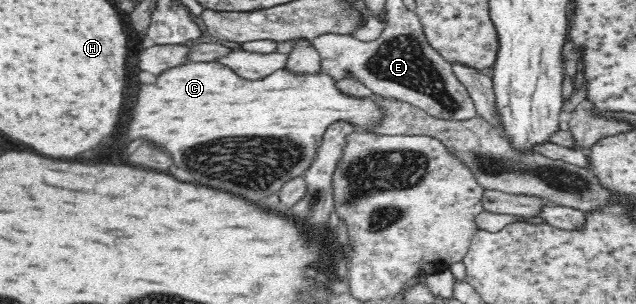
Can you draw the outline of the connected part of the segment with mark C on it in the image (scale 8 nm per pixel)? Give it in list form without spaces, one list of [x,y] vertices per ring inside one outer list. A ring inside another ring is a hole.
[[[189,61],[159,74],[155,84],[139,86],[131,118],[113,148],[145,138],[169,152],[195,184],[257,200],[275,194],[287,178],[303,176],[315,160],[317,140],[333,122],[349,120],[368,128],[382,118],[373,99],[349,97],[337,90],[335,83],[323,72],[293,76],[287,70],[277,70],[265,80],[245,82],[217,61]],[[249,148],[261,150],[251,160],[255,168],[245,168]]]

